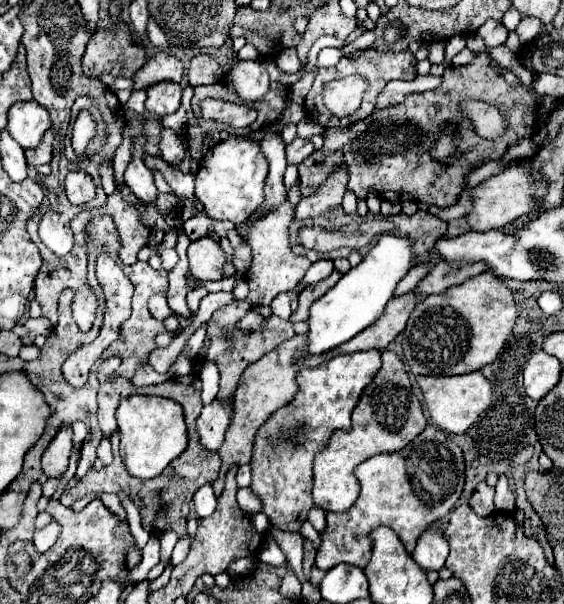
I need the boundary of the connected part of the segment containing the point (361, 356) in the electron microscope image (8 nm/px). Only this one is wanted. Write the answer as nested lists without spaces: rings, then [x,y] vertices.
[[[380,352],[338,354],[316,368],[304,368],[298,374],[298,394],[294,400],[276,410],[258,430],[252,454],[252,490],[260,494],[264,514],[282,528],[298,532],[312,504],[312,460],[326,446],[328,436],[338,428],[350,428],[350,414],[358,404],[364,388],[380,370]]]

